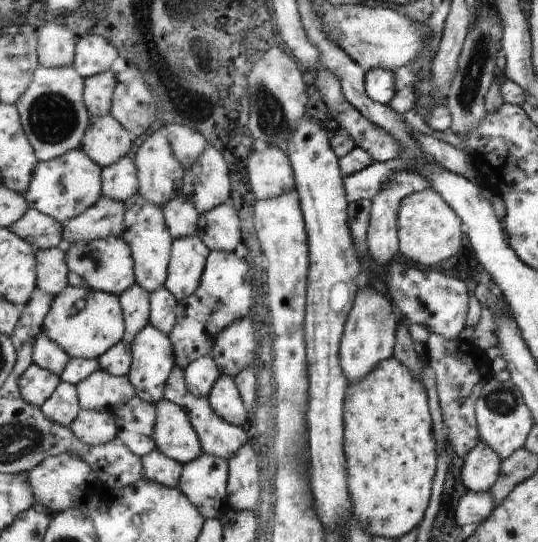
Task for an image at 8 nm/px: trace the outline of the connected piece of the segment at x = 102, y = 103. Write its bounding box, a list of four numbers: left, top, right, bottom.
[84,70,116,119]

